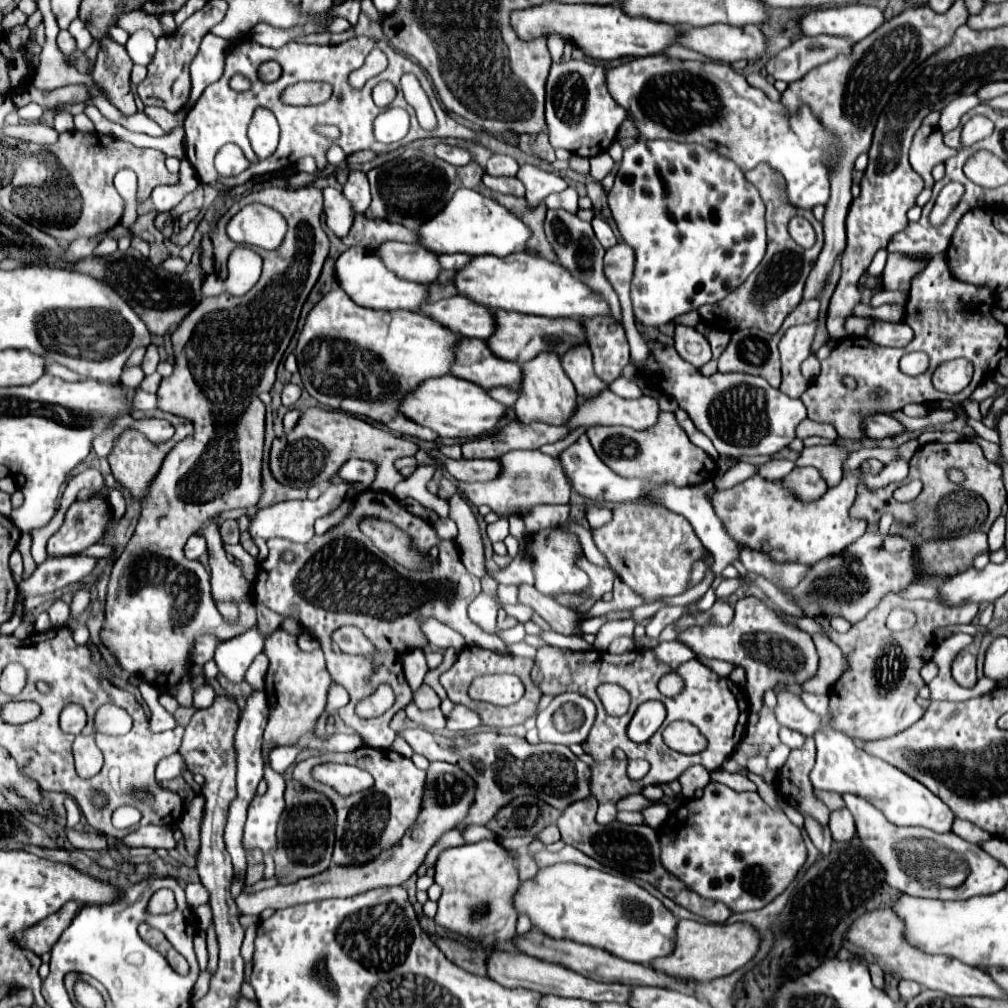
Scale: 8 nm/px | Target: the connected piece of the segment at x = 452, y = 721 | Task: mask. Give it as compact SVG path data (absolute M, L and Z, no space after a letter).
M455 704L447 716L447 730L451 732L473 732L481 728L481 718L467 706Z

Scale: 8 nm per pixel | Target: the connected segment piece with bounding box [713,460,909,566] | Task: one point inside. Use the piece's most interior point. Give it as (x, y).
(762, 514)

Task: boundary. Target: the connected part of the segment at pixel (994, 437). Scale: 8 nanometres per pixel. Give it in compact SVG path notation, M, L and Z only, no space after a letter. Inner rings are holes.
M968 418L966 421L967 424L971 426L980 437L987 441L1000 444L999 436L996 430L990 429L981 421L977 421L972 418Z

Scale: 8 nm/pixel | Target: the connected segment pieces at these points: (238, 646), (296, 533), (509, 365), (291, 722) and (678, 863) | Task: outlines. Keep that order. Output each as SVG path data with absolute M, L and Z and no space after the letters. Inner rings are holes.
M257 626L241 636L221 642L215 650L215 662L219 666L219 672L227 676L227 680L231 682L241 682L245 678L249 664L263 648L264 639L257 632Z
M333 478L333 482L329 484L329 488L313 502L313 500L289 500L289 502L279 502L273 504L269 508L259 510L255 516L251 516L251 524L249 524L249 534L251 538L287 538L291 542L309 542L315 532L313 532L313 524L319 516L329 514L331 510L335 510L341 504L341 498L349 492L349 484L345 484L341 478Z
M459 338L455 344L451 374L485 390L495 386L519 386L521 382L519 364L493 356L487 344L479 338Z
M285 630L273 632L265 642L265 654L269 658L269 670L265 676L265 692L269 698L269 722L265 728L265 740L277 746L293 746L301 736L315 730L315 720L321 716L327 702L330 685L334 682L325 668L323 650L303 652L297 646L297 638Z
M709 782L701 798L683 800L657 828L657 836L663 868L683 880L689 890L695 890L703 898L723 902L731 912L759 910L775 900L791 884L807 858L801 830L783 812L769 808L757 792L735 792L719 782Z

